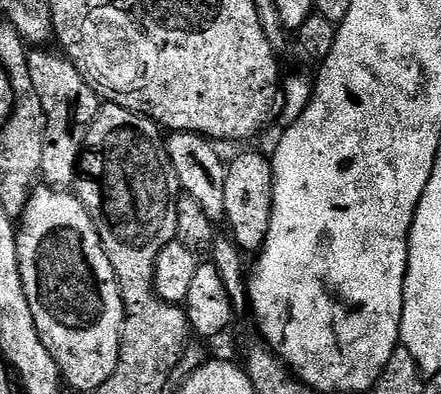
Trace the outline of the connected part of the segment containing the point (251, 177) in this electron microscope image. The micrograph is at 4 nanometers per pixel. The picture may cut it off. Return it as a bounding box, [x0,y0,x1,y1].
[225,151,273,254]

